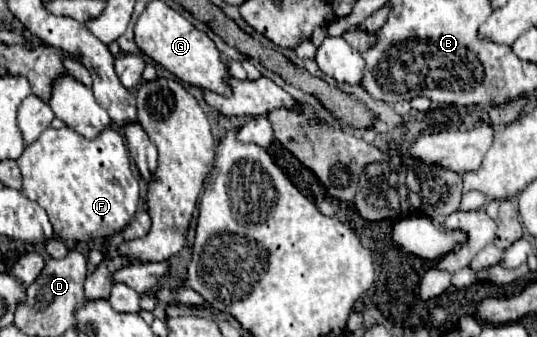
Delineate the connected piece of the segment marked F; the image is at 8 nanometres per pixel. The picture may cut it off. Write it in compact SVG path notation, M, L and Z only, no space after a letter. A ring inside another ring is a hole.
M49 127L41 133L41 137L35 143L25 147L23 155L17 159L17 165L23 173L21 191L47 211L55 235L59 235L65 241L91 241L121 233L131 223L137 211L139 183L133 177L125 143L121 135L111 127L91 141L81 137L69 127L61 127L61 129Z

